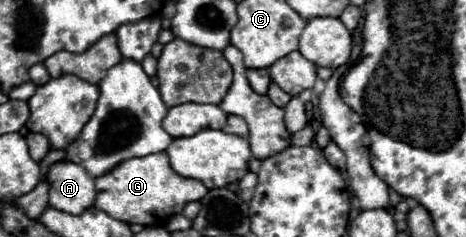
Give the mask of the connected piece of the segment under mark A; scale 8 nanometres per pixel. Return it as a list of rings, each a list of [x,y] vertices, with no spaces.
[[[59,161],[49,167],[45,179],[49,183],[49,205],[53,209],[79,215],[93,207],[97,195],[95,183],[81,165]]]

